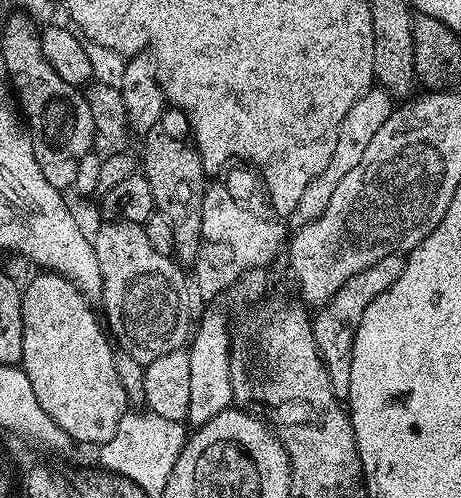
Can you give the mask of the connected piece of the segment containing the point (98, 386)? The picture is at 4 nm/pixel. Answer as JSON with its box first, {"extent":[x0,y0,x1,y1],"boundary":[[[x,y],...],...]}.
{"extent":[19,272,131,448],"boundary":[[[37,272],[21,291],[23,304],[23,356],[19,366],[27,374],[35,390],[36,399],[47,416],[73,438],[74,443],[86,442],[93,448],[100,448],[104,442],[115,436],[119,420],[130,409],[131,403],[119,380],[117,354],[106,327],[89,307],[90,299],[81,289],[61,274]]]}

